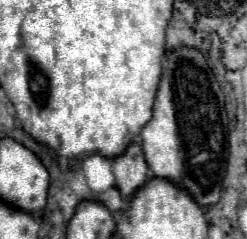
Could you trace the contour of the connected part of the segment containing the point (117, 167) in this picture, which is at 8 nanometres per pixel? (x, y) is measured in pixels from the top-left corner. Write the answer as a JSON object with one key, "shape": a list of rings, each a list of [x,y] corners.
{"shape":[[[130,144],[128,150],[112,160],[112,170],[116,176],[116,188],[122,198],[132,198],[152,176],[144,164],[144,154],[140,144]]]}

